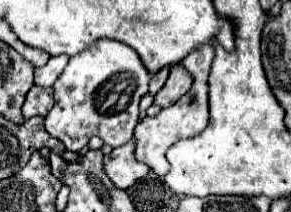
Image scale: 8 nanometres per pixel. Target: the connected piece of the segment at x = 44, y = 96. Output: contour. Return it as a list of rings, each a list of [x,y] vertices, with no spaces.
[[[32,86],[24,106],[22,106],[22,114],[24,118],[32,118],[32,116],[46,116],[50,112],[50,108],[54,106],[54,96],[52,96],[52,88],[42,88],[42,86]]]

